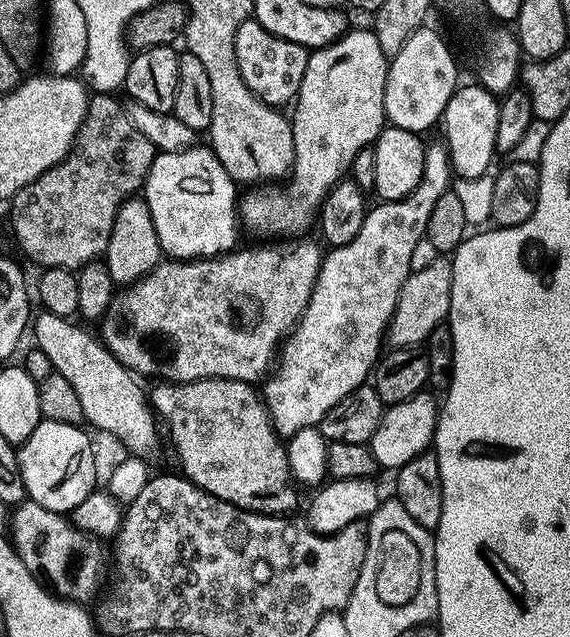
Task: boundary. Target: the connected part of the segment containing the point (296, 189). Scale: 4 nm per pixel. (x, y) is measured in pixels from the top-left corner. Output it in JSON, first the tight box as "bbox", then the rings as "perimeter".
{"bbox":[240,30,390,238],"perimeter":[[[351,30],[327,48],[319,48],[308,62],[308,74],[304,74],[302,89],[293,109],[292,123],[294,126],[294,171],[285,186],[258,186],[241,197],[240,220],[243,225],[258,228],[262,236],[286,236],[282,238],[298,238],[310,228],[310,215],[317,213],[330,192],[337,184],[342,183],[351,175],[351,168],[357,155],[366,147],[378,143],[384,129],[386,119],[386,87],[390,73],[390,60],[380,48],[374,30],[357,32]]]}

